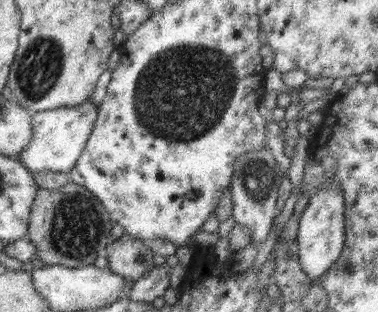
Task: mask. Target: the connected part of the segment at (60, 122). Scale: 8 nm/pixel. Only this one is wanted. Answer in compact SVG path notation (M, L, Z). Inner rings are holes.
M89 98L83 105L77 107L61 107L48 111L39 111L31 114L31 144L23 150L19 161L32 174L40 171L53 171L53 173L67 173L75 167L75 163L83 153L89 140L97 118L98 109Z

